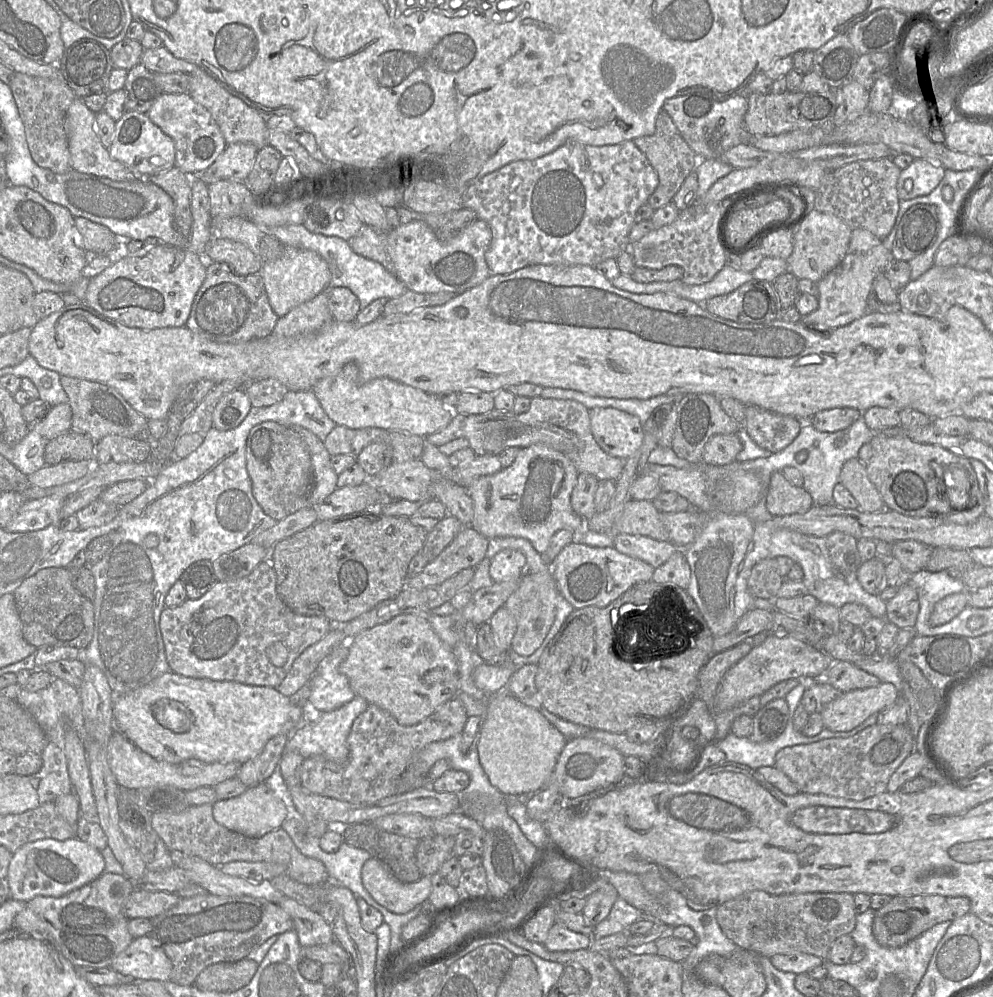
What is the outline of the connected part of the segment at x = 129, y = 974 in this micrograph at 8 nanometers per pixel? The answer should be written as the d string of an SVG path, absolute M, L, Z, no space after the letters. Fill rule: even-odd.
M148 935L134 938L109 966L126 978L170 981L172 962Z

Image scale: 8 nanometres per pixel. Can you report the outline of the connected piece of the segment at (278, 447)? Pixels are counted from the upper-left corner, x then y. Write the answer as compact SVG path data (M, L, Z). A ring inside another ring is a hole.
M274 421L255 425L247 437L246 468L253 496L263 512L276 521L310 506L311 456L302 437L289 427Z

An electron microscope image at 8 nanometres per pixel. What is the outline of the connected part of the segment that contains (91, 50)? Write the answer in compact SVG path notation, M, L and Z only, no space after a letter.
M80 39L66 48L56 64L77 98L106 92L113 70L111 52L93 39Z

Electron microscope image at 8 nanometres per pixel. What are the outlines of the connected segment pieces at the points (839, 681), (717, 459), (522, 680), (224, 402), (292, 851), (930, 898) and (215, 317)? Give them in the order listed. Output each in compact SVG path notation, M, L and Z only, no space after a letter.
M834 661L826 671L823 680L840 690L848 692L855 689L875 687L880 679L849 661Z
M735 433L714 435L704 446L702 462L716 466L730 464L742 448L742 442Z
M520 663L504 690L523 704L539 710L542 708L542 700L535 685L536 673L537 664Z
M243 388L223 395L213 411L213 427L221 431L236 428L247 416L252 405Z
M213 804L190 806L180 813L154 812L151 824L173 854L196 856L215 866L234 861L280 864L286 867L286 874L289 877L309 886L323 884L330 880L324 864L303 855L283 829L276 829L261 837L242 835L215 821Z
M915 895L892 897L888 904L875 912L872 933L877 943L884 948L899 948L934 925L953 921L970 912L970 900L966 897L942 895Z
M207 262L206 277L199 288L185 327L194 333L217 343L242 343L270 335L278 320L268 300L261 273L237 275L222 262Z

